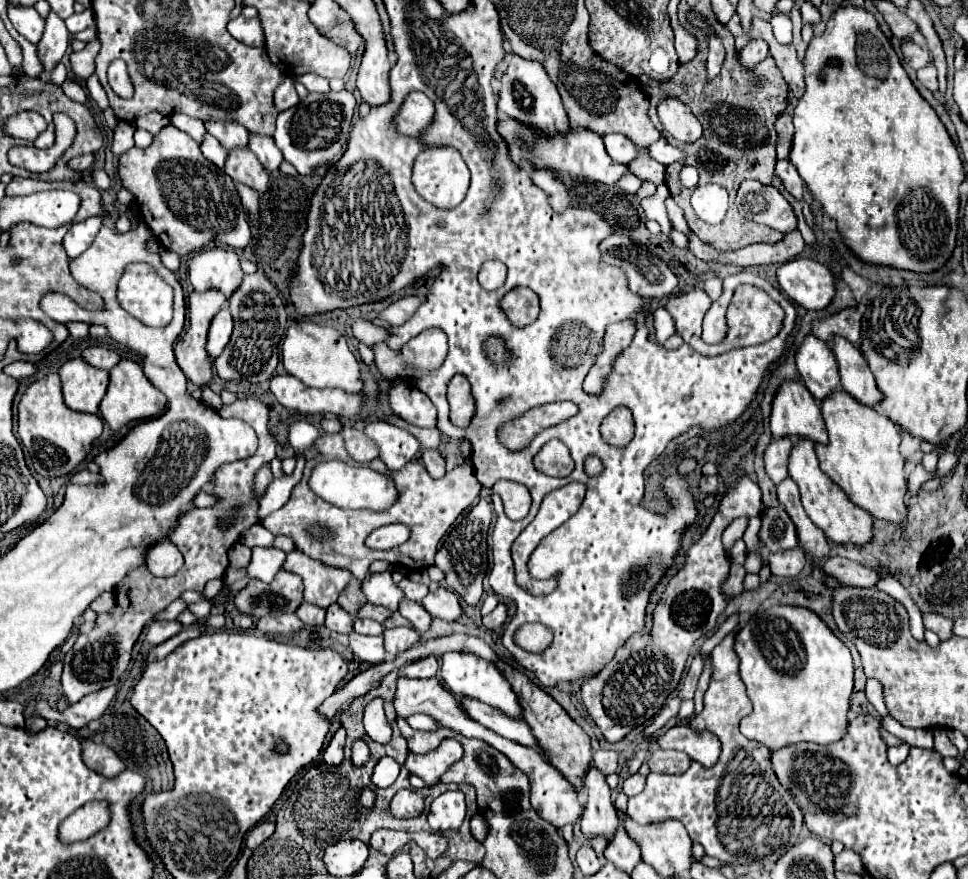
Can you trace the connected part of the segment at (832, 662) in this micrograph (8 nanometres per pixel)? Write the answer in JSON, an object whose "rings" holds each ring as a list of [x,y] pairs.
{"rings":[[[773,605],[765,613],[753,615],[751,621],[737,631],[733,649],[739,657],[741,681],[753,703],[753,711],[741,721],[741,733],[747,739],[755,739],[769,749],[797,741],[825,745],[841,739],[847,727],[849,697],[853,691],[853,661],[847,645],[819,619],[817,613],[799,605]]]}

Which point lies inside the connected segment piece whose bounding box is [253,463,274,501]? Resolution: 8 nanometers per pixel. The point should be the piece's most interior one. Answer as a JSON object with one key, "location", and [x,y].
{"location":[264,476]}

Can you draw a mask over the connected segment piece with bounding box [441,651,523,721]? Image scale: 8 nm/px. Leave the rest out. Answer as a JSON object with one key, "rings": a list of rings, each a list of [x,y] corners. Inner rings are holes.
{"rings":[[[451,651],[441,657],[441,677],[455,695],[467,695],[467,697],[479,699],[481,703],[497,707],[511,719],[523,721],[523,709],[519,703],[519,695],[513,691],[507,677],[495,667],[495,663],[475,655],[471,651]]]}

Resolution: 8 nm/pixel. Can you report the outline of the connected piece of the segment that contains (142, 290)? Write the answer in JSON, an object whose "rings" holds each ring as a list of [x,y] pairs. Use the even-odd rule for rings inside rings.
{"rings":[[[145,263],[125,269],[117,297],[129,315],[149,327],[165,327],[173,317],[173,289]]]}

